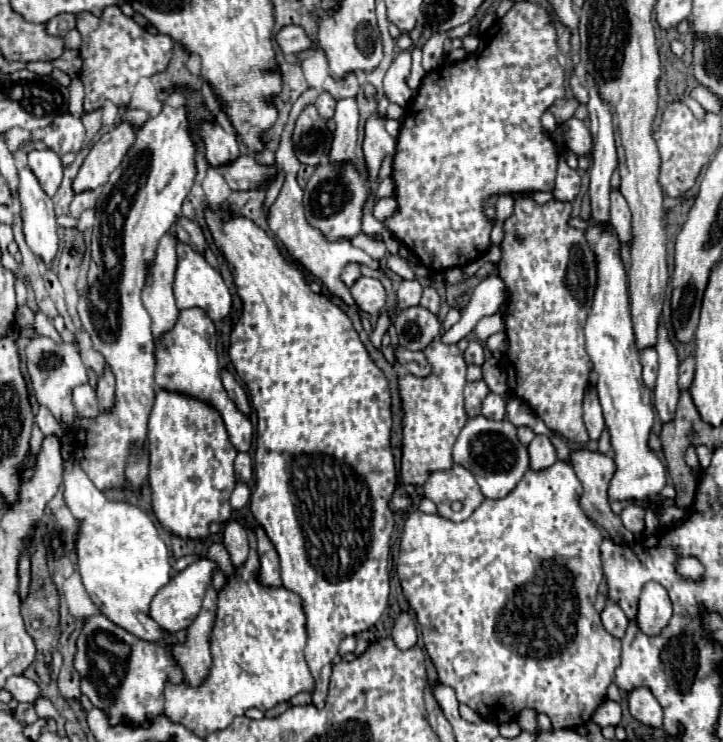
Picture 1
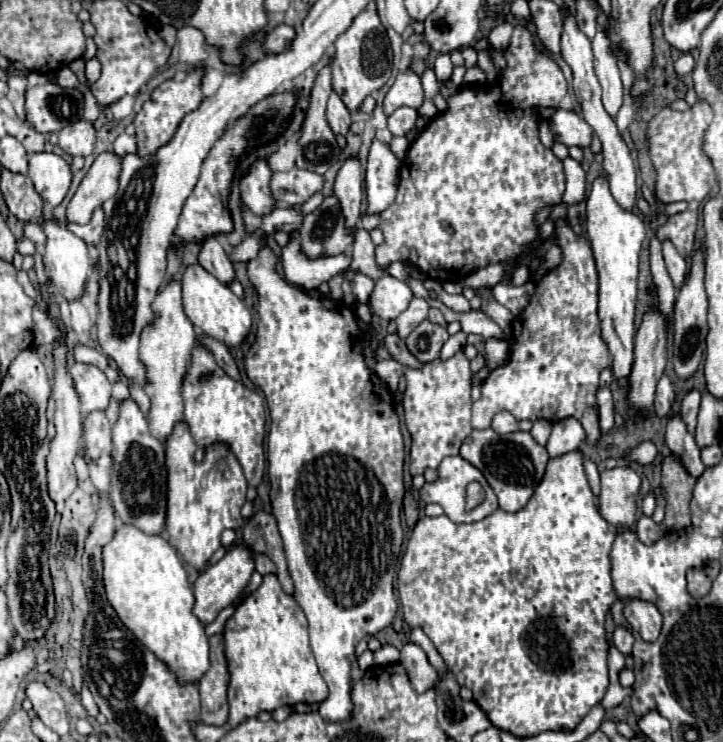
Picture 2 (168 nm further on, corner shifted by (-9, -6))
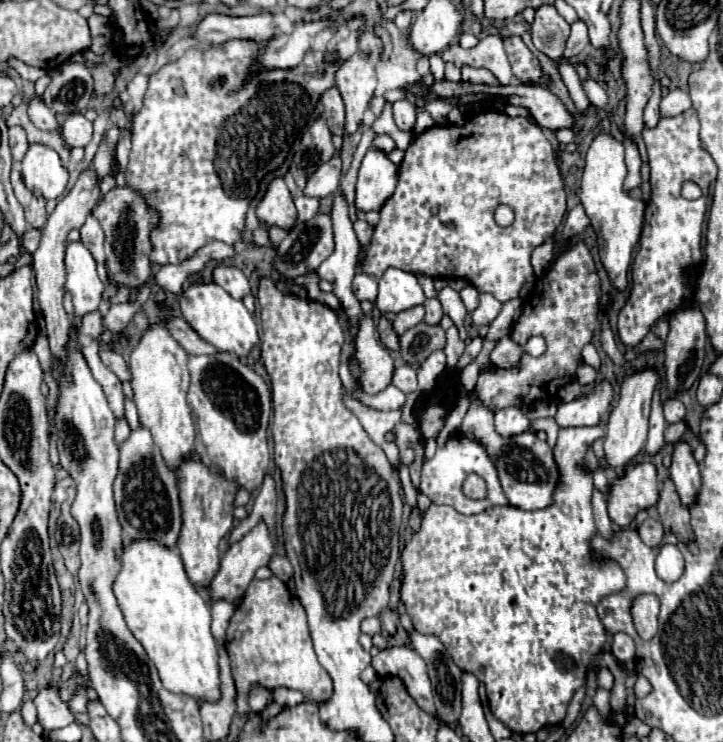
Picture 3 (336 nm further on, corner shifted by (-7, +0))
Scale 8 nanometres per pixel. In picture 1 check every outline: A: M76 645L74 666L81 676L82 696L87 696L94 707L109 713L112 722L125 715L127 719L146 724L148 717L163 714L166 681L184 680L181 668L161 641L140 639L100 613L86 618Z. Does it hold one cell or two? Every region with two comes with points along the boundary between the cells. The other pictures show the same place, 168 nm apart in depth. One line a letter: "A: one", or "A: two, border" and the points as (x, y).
A: one

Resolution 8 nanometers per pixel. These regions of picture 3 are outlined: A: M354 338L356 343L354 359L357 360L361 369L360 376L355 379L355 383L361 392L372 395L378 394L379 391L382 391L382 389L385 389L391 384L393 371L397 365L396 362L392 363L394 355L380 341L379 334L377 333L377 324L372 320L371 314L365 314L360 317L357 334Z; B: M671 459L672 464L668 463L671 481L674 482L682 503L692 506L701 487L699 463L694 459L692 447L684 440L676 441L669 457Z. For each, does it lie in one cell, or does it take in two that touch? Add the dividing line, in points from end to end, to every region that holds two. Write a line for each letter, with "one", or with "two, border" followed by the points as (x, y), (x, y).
A: one
B: one

